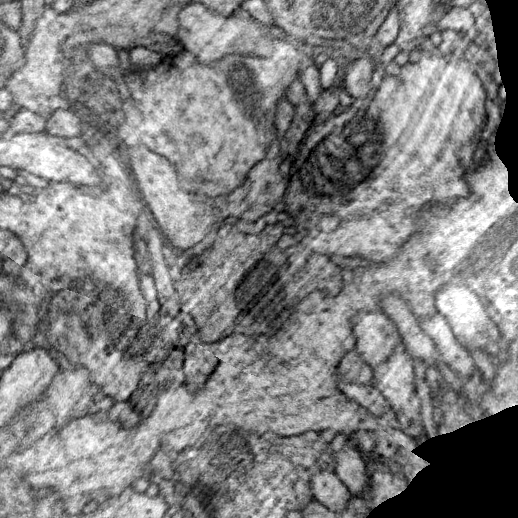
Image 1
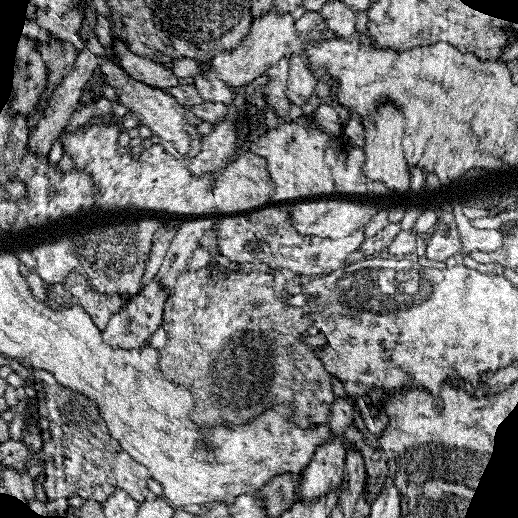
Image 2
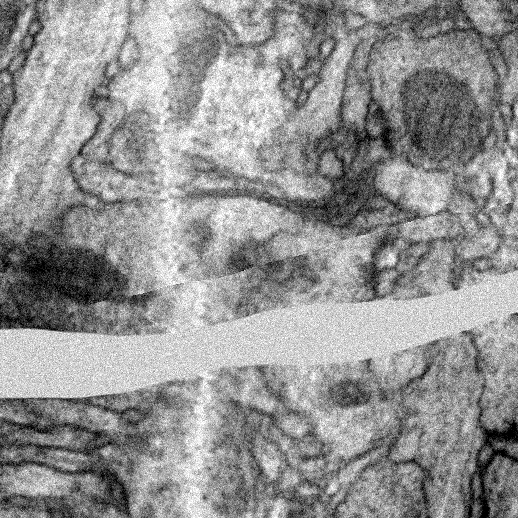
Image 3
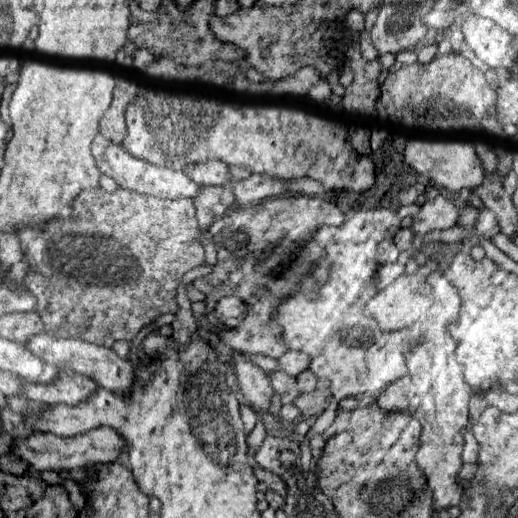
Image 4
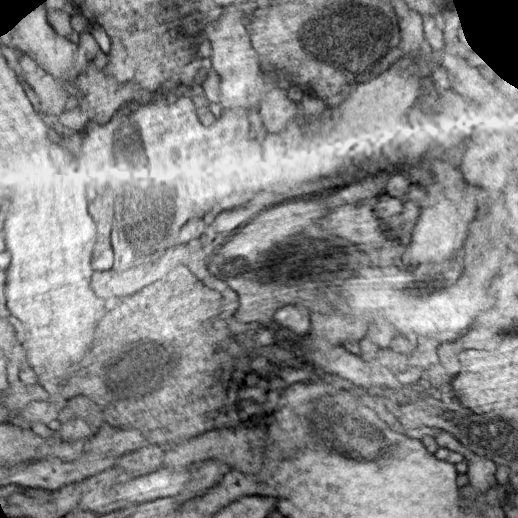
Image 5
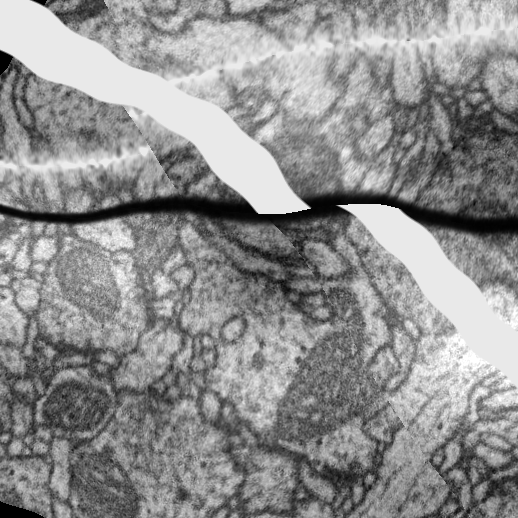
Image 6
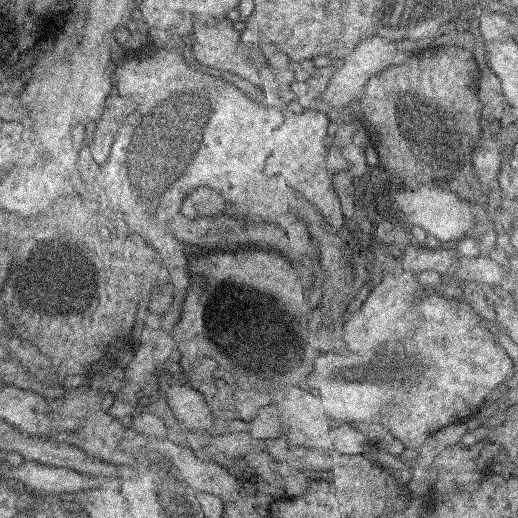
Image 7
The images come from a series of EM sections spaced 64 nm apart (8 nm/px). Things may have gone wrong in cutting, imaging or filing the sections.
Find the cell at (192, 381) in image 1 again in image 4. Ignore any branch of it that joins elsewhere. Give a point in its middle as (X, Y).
(131, 174)

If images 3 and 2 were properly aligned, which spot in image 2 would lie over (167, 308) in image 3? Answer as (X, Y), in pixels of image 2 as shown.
(275, 325)

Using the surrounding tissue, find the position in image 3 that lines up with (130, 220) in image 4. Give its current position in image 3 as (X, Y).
(105, 230)

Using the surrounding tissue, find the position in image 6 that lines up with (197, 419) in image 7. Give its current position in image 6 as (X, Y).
(406, 67)

